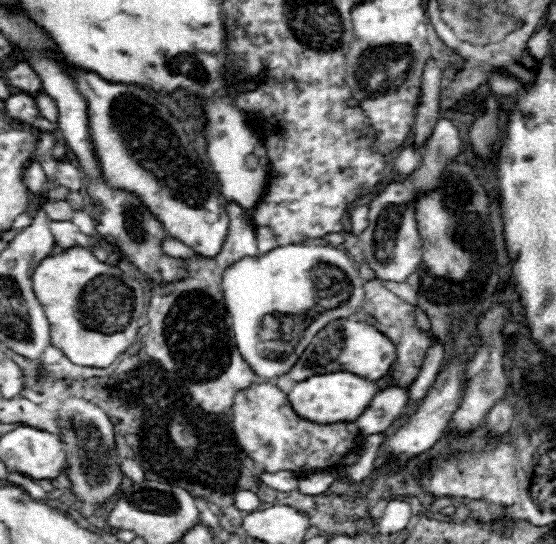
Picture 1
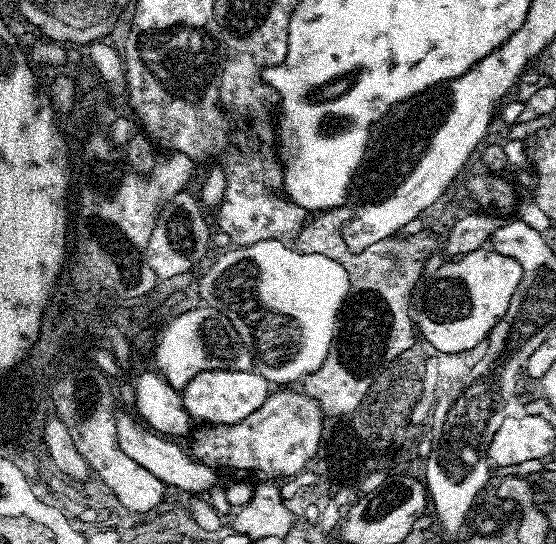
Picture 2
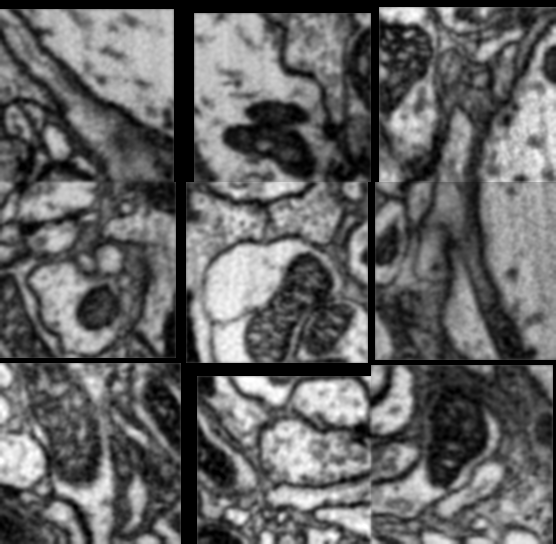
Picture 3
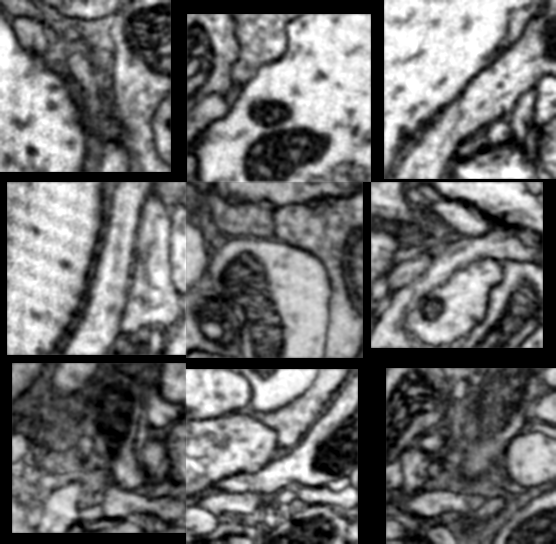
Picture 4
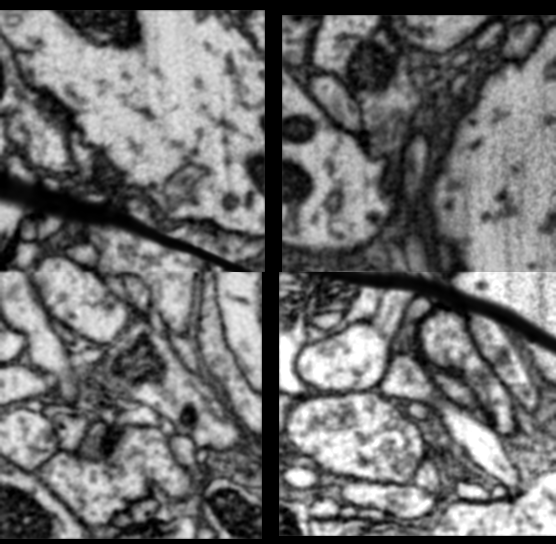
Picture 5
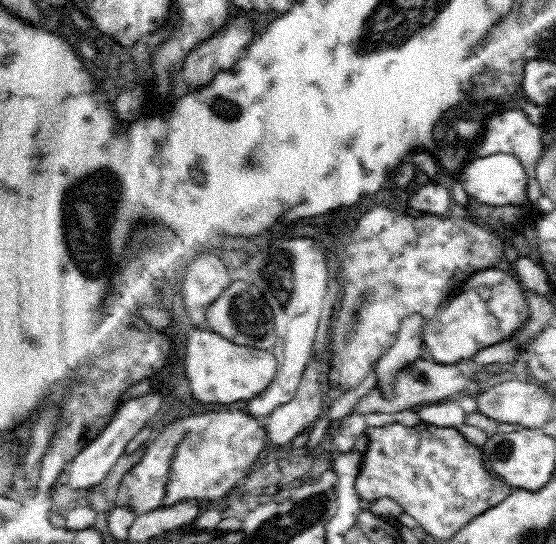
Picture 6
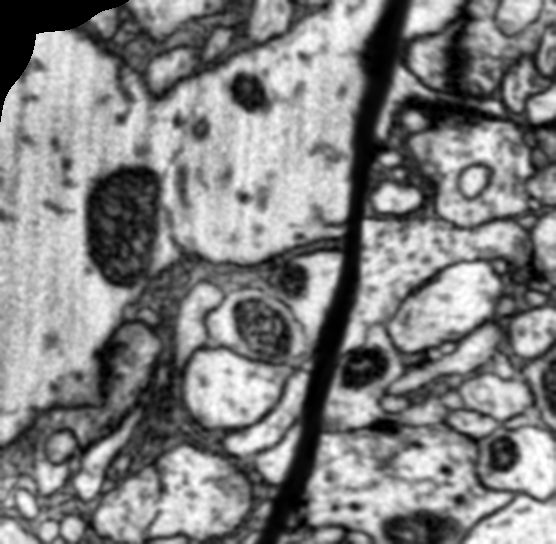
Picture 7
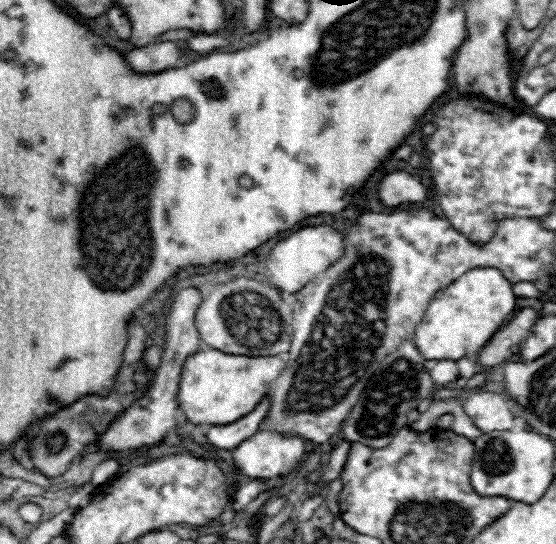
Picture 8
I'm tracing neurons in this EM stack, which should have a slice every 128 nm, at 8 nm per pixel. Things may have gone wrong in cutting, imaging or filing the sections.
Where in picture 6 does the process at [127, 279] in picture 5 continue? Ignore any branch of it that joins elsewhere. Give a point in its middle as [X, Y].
[400, 356]

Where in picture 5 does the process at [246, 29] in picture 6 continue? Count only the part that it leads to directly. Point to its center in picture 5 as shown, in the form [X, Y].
[326, 90]

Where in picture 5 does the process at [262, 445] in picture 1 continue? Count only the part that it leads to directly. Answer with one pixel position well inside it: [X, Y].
[360, 434]

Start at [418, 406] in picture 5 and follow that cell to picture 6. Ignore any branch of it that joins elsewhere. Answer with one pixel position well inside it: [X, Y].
[140, 439]

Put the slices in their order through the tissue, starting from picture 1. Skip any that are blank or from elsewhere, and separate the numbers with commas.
1, 2, 3, 4, 5, 6, 7, 8

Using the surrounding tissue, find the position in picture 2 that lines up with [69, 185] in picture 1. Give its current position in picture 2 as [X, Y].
[490, 180]

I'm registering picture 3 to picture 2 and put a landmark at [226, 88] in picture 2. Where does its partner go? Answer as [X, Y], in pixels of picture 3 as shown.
[348, 104]

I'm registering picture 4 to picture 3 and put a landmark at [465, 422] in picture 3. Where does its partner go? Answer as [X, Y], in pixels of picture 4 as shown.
[99, 403]

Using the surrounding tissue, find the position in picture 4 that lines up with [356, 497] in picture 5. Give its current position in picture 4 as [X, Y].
[192, 523]

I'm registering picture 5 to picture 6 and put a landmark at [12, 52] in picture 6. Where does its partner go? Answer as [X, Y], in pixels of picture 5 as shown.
[546, 67]

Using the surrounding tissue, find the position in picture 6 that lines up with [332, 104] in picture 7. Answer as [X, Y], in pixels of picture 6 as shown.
[294, 107]

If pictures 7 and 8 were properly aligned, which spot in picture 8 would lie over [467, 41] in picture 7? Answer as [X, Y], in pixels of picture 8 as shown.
[494, 39]

